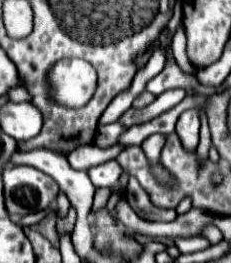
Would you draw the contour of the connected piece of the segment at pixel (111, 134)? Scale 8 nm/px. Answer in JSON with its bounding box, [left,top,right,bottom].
[98,123,124,147]

